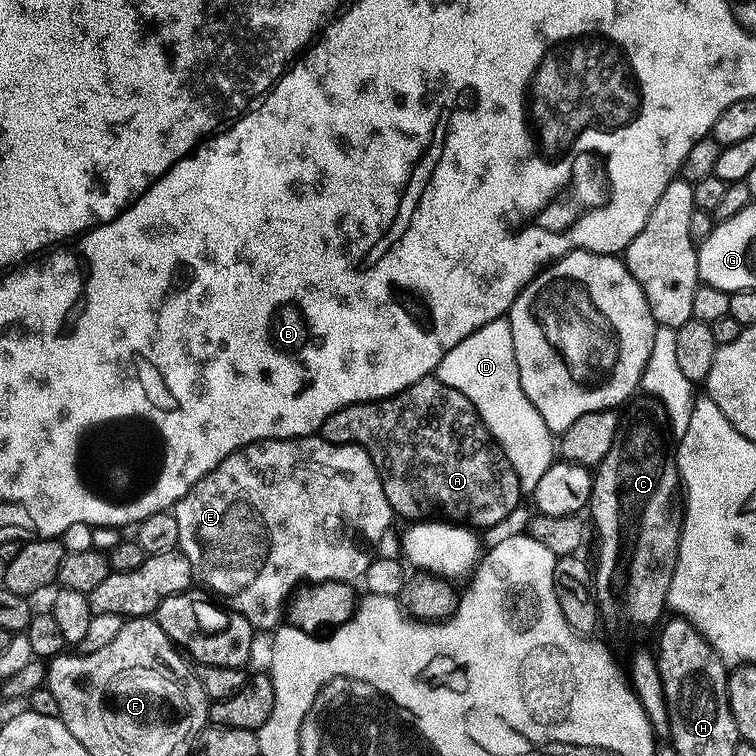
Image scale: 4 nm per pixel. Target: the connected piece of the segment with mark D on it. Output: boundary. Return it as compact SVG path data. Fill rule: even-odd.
M507 319L495 320L475 332L466 342L454 346L437 366L435 379L446 386L466 394L478 410L492 439L499 444L506 458L514 466L520 479L520 491L535 494L538 482L542 482L546 470L558 460L557 437L546 426L542 414L526 398L522 390L522 378L518 374L518 362L514 354L512 328Z

